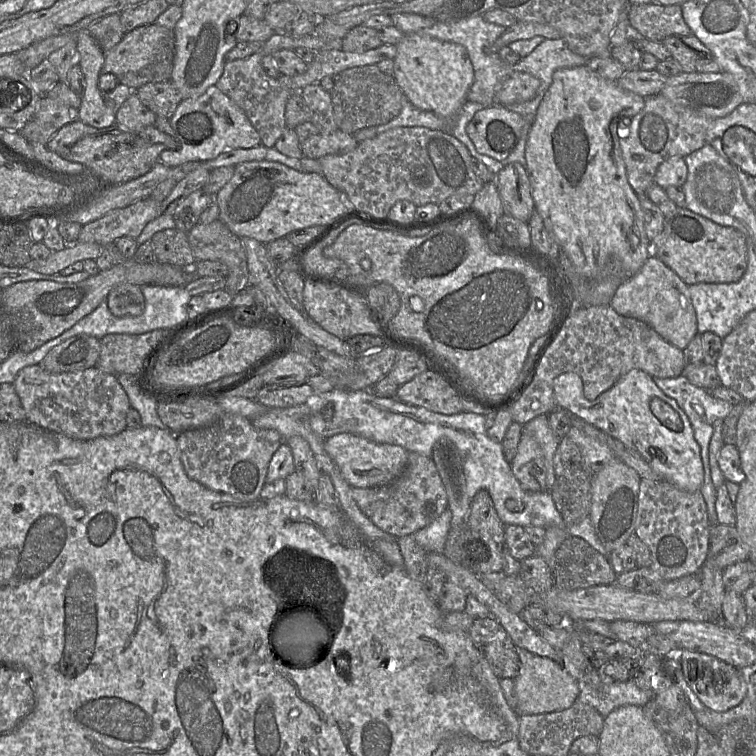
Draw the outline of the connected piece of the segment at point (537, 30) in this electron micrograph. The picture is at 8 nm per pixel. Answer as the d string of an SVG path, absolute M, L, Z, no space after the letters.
M518 20L515 24L507 27L492 46L486 47L485 52L487 54L498 53L501 48L508 46L512 42L530 39L535 36L542 36L545 39L559 39L561 38L561 33L549 25Z

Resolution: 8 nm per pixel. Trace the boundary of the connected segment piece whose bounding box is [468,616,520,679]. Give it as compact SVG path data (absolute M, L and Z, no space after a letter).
M494 617L476 618L468 634L499 679L517 676L520 667L517 647Z

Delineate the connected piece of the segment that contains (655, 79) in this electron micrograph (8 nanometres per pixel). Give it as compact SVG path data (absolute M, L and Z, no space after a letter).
M638 69L626 71L616 82L621 88L647 98L659 94L666 80L667 77L655 69Z

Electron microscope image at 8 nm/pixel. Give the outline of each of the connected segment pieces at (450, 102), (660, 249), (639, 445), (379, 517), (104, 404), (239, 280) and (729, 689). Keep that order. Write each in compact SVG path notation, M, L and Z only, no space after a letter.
M405 34L397 44L392 77L416 108L450 119L456 117L467 101L474 71L464 46L423 34Z
M685 207L664 219L662 232L650 241L651 252L671 268L687 285L696 283L735 283L748 265L744 235L737 229L719 225Z
M632 369L594 400L585 398L583 381L574 372L556 377L553 391L557 408L568 410L574 417L622 441L638 452L663 480L688 492L700 491L704 467L701 448L695 440L690 420L677 402L665 395L648 373Z
M410 452L402 474L383 486L352 487L352 496L360 510L381 530L402 537L412 535L436 520L448 508L447 493L434 461L418 452Z
M39 364L22 368L12 383L26 413L26 422L68 437L87 440L113 436L127 428L129 398L116 375L97 367L51 373Z
M222 221L198 222L187 237L196 261L219 261L228 267L225 289L231 295L238 294L251 283L242 241Z
M680 650L678 657L683 676L691 689L707 708L725 712L739 705L747 696L748 685L740 668L736 668L718 658L693 650Z

